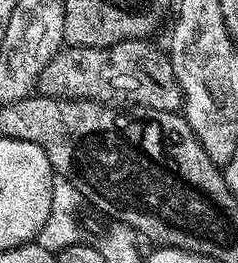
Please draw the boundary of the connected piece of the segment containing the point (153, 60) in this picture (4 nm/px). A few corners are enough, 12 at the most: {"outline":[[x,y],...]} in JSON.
{"outline":[[144,38],[61,47],[35,91],[180,112],[171,59]]}

